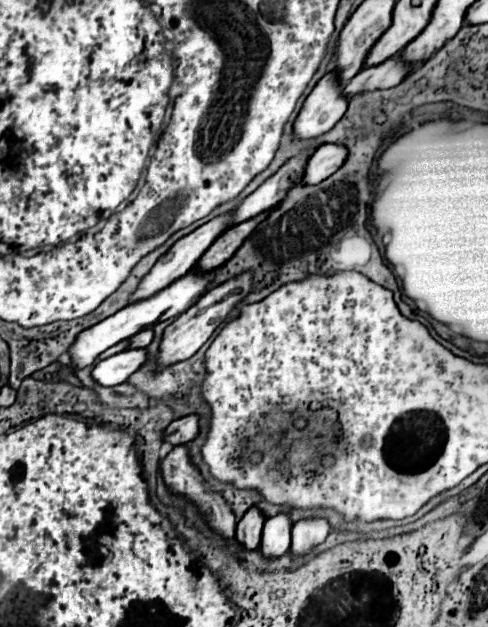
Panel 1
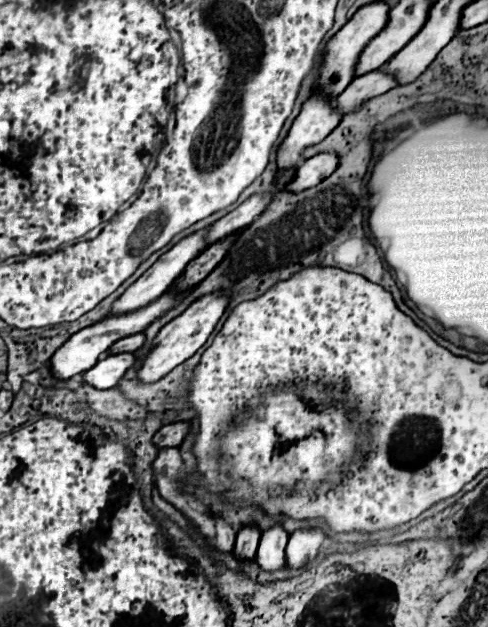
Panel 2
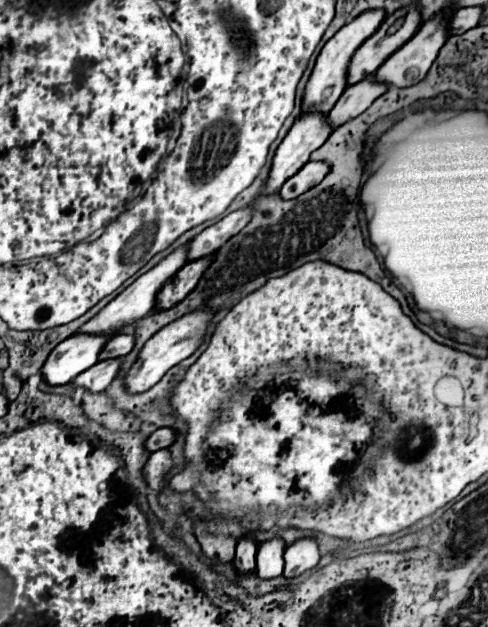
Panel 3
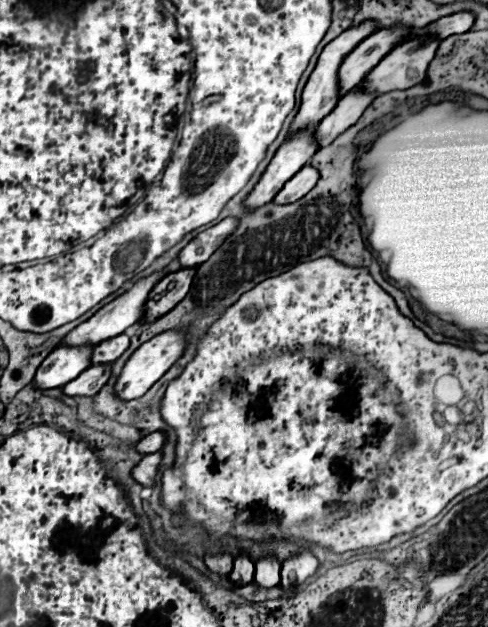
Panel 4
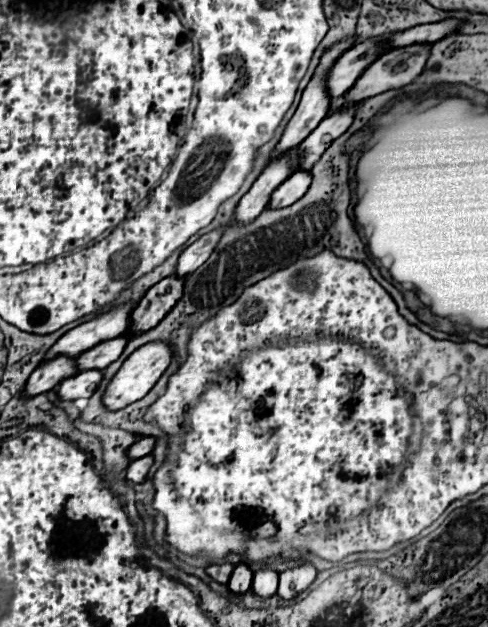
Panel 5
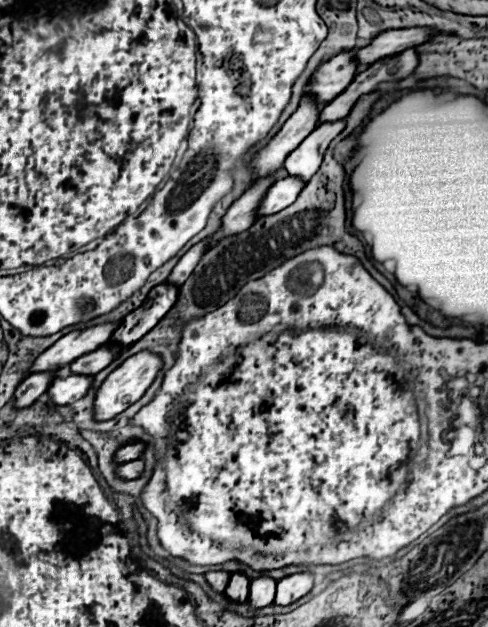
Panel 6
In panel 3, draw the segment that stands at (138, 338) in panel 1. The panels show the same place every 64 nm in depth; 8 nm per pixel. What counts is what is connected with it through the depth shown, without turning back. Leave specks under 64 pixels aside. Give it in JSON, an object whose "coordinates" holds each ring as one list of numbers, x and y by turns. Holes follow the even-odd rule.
{"coordinates":[[120,334,120,336,114,336,106,346,104,350,100,352,100,360,108,360,108,358,118,358,118,356,126,356,132,348,134,348,134,336,130,334]]}

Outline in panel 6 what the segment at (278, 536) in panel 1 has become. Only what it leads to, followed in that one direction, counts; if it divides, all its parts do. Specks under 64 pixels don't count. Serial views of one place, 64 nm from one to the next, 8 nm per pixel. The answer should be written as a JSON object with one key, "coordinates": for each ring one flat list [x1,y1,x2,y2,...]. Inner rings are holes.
{"coordinates":[[258,576,250,582,250,604,254,608,264,608,274,602,276,594,276,580,268,576]]}

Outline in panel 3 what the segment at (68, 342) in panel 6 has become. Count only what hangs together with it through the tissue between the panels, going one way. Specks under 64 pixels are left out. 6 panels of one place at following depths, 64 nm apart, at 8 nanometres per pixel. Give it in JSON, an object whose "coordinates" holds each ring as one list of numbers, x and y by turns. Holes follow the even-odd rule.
{"coordinates":[[186,242,184,246,176,248,172,254,168,254,164,260,160,260,152,270,148,270,146,274,142,274,136,282,132,282,122,294,118,294,106,308,100,310,100,314,96,318,92,318,88,324,84,324,80,332,90,332,90,334,110,334,114,330,118,330,120,326,126,326,126,324,132,324,136,322,136,318,140,320,142,316,148,314,148,310,154,308,156,304,156,296,160,292,160,288,164,286,164,282,168,282,168,278,172,278,172,274,176,274,176,270,180,270,186,262,188,262,188,246,190,242]]}

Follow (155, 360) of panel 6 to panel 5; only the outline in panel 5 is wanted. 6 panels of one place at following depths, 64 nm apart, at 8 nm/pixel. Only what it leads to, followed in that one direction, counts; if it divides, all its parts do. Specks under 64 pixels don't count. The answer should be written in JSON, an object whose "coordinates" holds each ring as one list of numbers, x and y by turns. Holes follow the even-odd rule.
{"coordinates":[[156,340,148,342,146,346,140,346,136,352,128,356,128,360,122,364,122,368,116,372,116,376,110,380,106,394,104,394,104,404,108,410,120,410,148,394,148,390,156,384,156,380,164,374,164,370,170,366,172,360,172,346,170,342]]}

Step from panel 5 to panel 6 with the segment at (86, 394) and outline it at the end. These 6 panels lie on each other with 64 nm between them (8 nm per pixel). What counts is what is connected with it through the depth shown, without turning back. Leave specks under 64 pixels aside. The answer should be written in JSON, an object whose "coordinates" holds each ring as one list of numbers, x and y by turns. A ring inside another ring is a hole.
{"coordinates":[[68,376,68,378,56,378,52,386,48,388,50,404,52,406,66,406,76,402,78,398,84,398,86,392,92,386,92,378,80,378,80,376]]}

